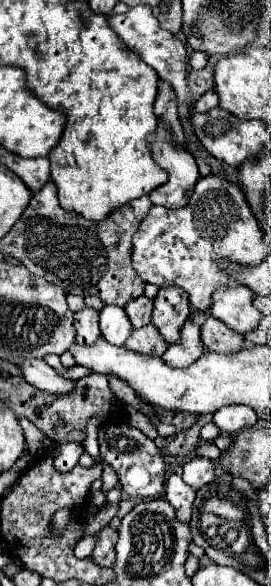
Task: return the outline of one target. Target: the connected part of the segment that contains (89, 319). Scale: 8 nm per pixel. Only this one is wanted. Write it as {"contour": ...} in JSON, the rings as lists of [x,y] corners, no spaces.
{"contour":[[[84,308],[74,314],[74,328],[76,328],[76,344],[94,344],[100,338],[98,328],[98,312],[92,308]]]}

